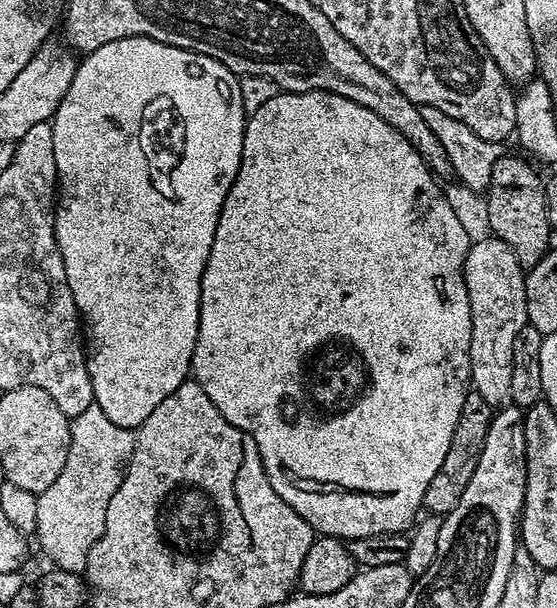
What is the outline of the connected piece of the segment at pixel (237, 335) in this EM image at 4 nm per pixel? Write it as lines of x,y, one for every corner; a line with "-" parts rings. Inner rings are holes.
313,90
295,94
279,92
276,96
272,96
272,100
268,100
268,104
256,108
256,112
249,115
246,120
240,172
236,172
236,180
224,200
220,220
216,224
216,240
212,240
212,252
208,256
208,264
204,268
204,276
200,284
200,324
190,369
193,381
198,382
200,388
208,392
208,400
212,400
216,408
220,408
220,416
224,416
228,424
240,428
242,433
256,440
256,448
260,452
264,472
272,488
276,488
276,496
280,496
284,504
300,512
300,516
304,516
304,520
315,532
328,538
349,540
373,534
400,534
409,531
415,525
422,510
424,492
428,489
428,484
432,484
432,476
436,476
444,455
448,453
448,444
452,444
452,432
456,432
456,420
460,420
460,408
464,408
464,400
470,386
470,345
472,344
472,312
468,304
468,288
464,280
464,260
470,251
472,235
466,231
465,224
458,219
453,204
442,195
437,181
439,182
439,179
427,166
420,152
416,152
414,145
403,134
396,132
392,124
376,116
376,112
364,108
364,104
356,104
356,100
348,100
344,96
333,94
331,90

